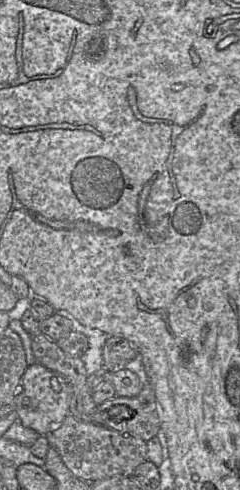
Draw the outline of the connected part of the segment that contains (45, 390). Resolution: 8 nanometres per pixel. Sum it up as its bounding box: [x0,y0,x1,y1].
[16,363,70,436]

